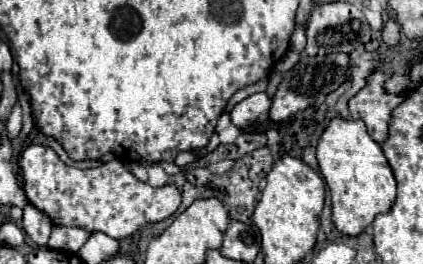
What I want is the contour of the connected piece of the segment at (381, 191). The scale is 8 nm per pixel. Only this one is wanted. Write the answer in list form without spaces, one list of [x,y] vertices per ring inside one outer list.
[[[333,118],[329,126],[323,130],[317,142],[317,160],[321,174],[327,182],[329,194],[331,194],[331,208],[333,208],[333,224],[339,232],[347,236],[361,234],[377,214],[383,214],[391,208],[395,200],[395,178],[391,172],[391,166],[381,150],[381,146],[367,134],[367,126],[361,120],[353,118]]]

